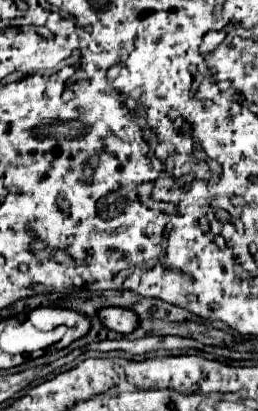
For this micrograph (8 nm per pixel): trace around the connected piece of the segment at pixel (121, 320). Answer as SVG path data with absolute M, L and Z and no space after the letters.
M104 307L102 311L98 311L98 319L104 323L106 329L122 335L132 333L138 325L136 315L130 309L122 309L122 307Z

